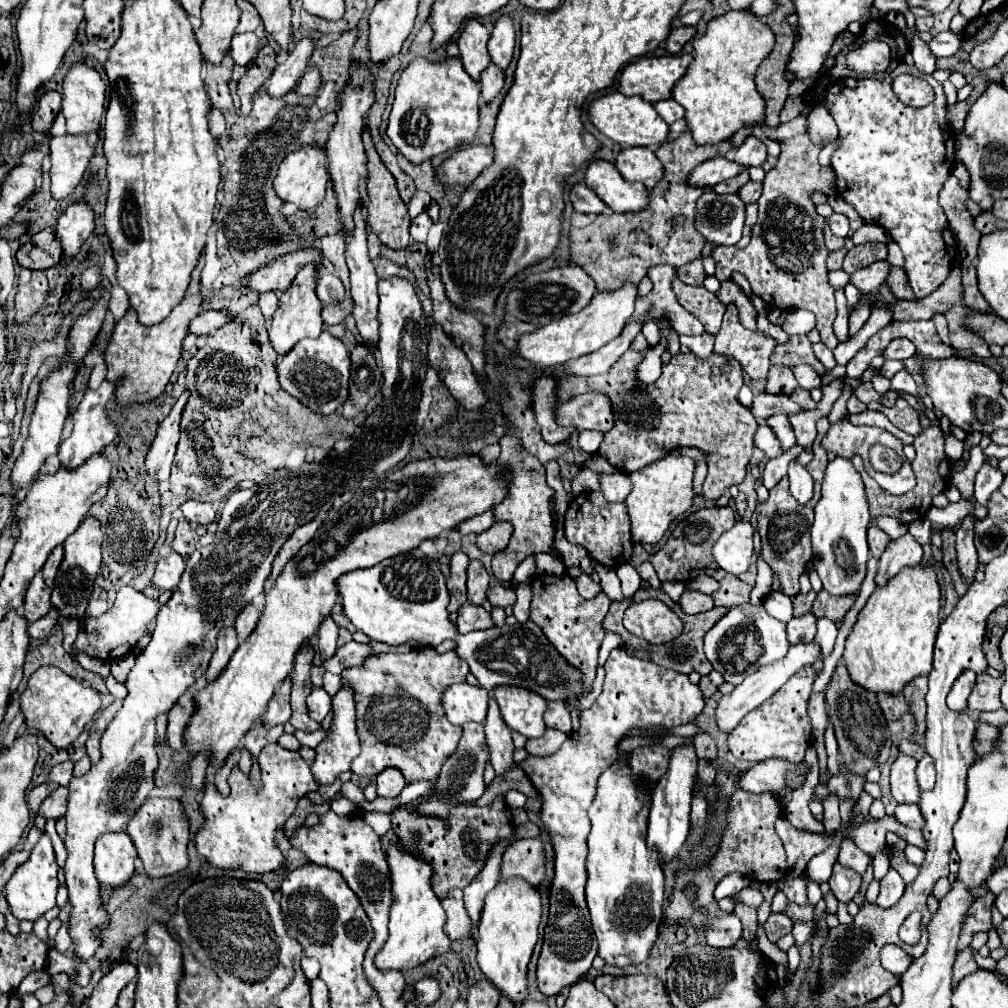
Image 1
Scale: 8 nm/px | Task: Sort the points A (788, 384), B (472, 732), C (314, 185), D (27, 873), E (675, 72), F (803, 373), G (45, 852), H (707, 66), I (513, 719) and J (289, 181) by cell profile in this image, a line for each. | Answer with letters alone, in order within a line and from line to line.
A
B
C J
D G
E
F
H
I

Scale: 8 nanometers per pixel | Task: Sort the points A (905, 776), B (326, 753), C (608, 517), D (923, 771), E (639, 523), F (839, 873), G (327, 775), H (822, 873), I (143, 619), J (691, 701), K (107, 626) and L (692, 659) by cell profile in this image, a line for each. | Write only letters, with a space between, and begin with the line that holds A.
A
B G
C
D
E
F
H
I K
J
L

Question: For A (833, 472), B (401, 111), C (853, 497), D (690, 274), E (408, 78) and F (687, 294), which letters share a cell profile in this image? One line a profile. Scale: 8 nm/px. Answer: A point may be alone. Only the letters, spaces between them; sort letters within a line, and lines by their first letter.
A C
B E
D
F

